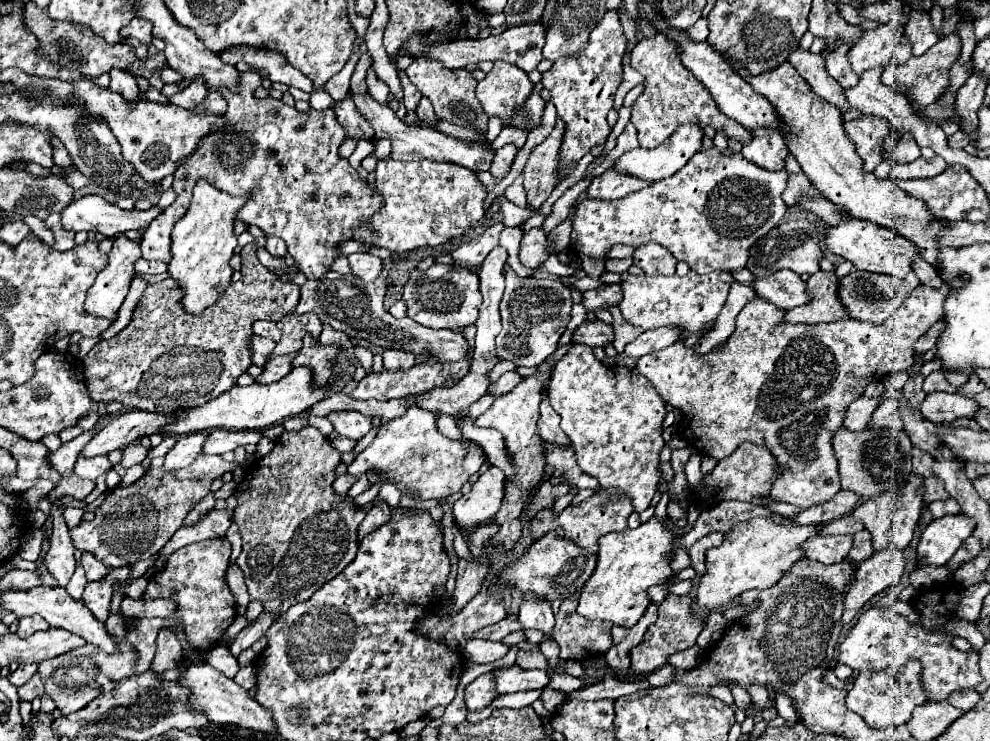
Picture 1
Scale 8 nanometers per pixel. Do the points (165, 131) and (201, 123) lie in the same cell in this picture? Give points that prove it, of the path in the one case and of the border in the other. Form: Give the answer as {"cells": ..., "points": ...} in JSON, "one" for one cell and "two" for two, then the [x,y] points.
{"cells":"one","points":[[182,126]]}

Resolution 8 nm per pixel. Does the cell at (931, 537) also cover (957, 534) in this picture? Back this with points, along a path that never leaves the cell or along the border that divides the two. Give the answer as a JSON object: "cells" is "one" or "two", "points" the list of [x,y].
{"cells":"one","points":[[945,535]]}

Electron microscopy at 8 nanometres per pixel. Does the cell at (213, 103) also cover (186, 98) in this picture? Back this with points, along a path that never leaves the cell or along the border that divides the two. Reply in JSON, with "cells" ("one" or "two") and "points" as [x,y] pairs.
{"cells":"two","points":[[191,111],[193,109],[196,109],[196,106],[199,106],[205,100],[205,97],[207,97],[207,95],[209,94],[209,90]]}

